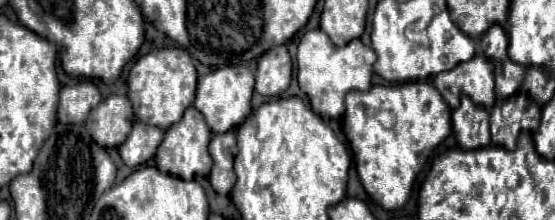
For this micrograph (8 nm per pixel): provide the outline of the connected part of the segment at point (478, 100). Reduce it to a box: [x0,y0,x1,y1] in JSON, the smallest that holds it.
[434,55,496,111]

